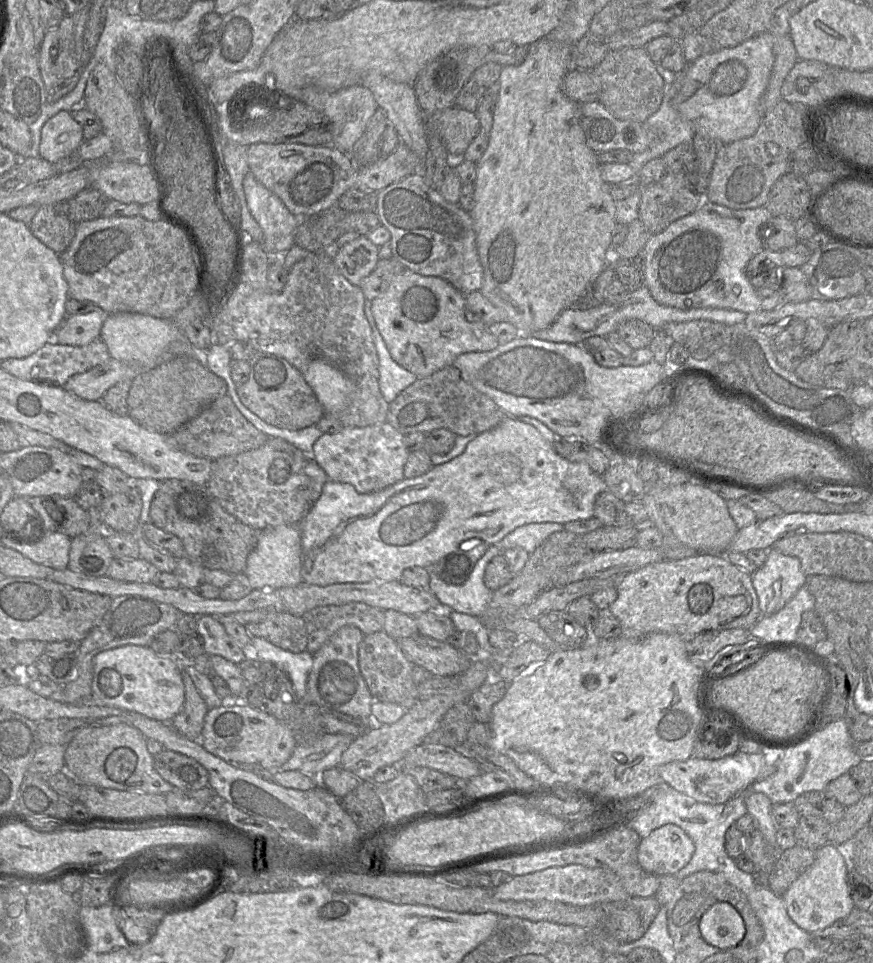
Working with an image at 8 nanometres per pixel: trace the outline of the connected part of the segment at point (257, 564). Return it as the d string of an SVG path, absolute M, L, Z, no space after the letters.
M298 524L267 527L258 533L255 549L249 554L244 574L253 589L296 586L301 577L301 537Z

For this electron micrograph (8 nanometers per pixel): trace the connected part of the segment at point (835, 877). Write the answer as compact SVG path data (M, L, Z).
M827 843L819 848L814 863L782 896L790 918L808 933L818 933L833 923L844 920L855 907L847 884L848 871L849 856L842 847Z

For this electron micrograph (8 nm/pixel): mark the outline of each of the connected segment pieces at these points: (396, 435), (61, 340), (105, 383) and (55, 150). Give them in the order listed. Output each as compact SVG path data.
M385 422L366 427L343 427L335 434L323 433L314 443L311 457L324 470L328 480L351 484L358 493L371 493L405 479L404 465L410 453L405 436Z
M96 308L87 314L66 316L59 330L49 338L48 343L84 346L99 338L101 327L108 315L101 308Z
M110 358L105 364L70 377L62 387L84 400L100 401L113 385L125 379L133 381L139 373L139 368Z
M61 111L43 125L37 154L55 164L76 153L83 141L82 127L70 112Z

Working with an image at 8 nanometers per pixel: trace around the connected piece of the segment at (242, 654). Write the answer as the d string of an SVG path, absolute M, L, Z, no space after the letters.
M199 616L196 631L203 638L206 654L221 656L238 665L248 657L248 648L241 647L226 633L218 617Z

